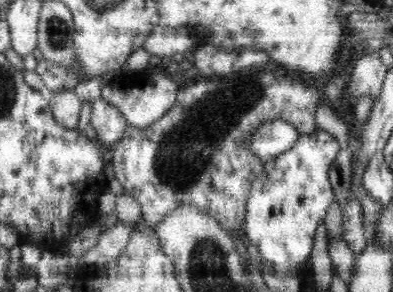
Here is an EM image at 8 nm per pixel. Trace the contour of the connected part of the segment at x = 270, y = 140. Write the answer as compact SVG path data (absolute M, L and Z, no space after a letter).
M281 119L265 121L247 143L247 148L266 164L274 157L291 149L300 137L300 133L290 122Z

